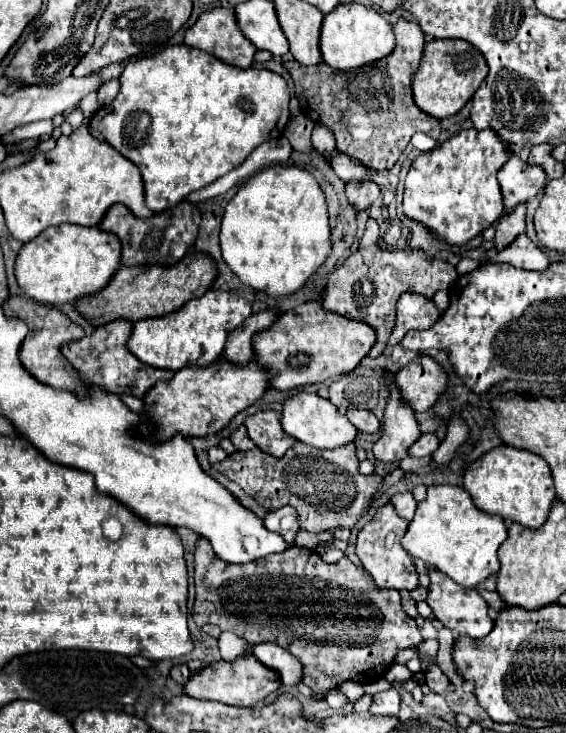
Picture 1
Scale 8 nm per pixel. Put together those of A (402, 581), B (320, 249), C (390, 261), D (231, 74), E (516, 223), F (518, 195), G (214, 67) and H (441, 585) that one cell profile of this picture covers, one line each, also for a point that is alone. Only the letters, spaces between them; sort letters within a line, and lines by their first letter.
A
B
C
D G
E
F
H

